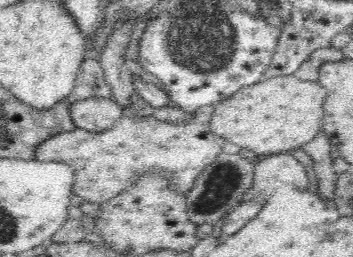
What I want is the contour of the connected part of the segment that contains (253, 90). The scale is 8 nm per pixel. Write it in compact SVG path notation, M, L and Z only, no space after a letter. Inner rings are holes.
M275 76L242 88L215 105L210 121L212 132L224 140L248 148L259 157L288 153L314 140L320 132L326 90L318 82L304 82L296 76Z

